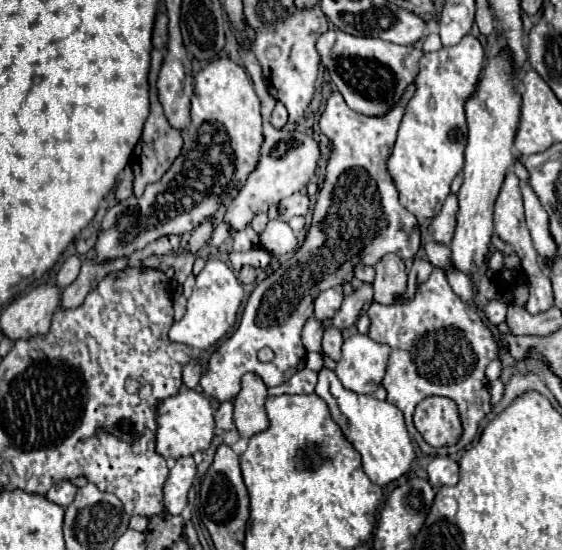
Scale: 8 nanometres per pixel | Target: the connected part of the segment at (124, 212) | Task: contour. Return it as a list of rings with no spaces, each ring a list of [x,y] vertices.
[[[217,58],[201,68],[195,74],[191,124],[183,140],[181,156],[159,182],[145,188],[135,208],[131,208],[129,202],[119,202],[107,210],[95,244],[97,260],[107,262],[129,256],[135,248],[141,250],[161,236],[191,232],[195,224],[213,216],[219,206],[229,204],[259,162],[259,148],[263,142],[259,108],[261,104],[253,82],[243,66],[229,58]]]

